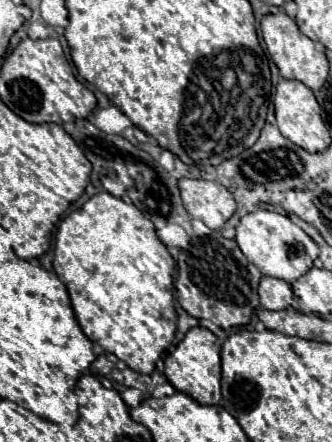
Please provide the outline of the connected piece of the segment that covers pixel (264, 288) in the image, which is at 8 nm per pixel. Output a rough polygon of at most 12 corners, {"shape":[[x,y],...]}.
{"shape":[[263,277],[261,307],[279,311],[291,307],[291,285],[277,277]]}

